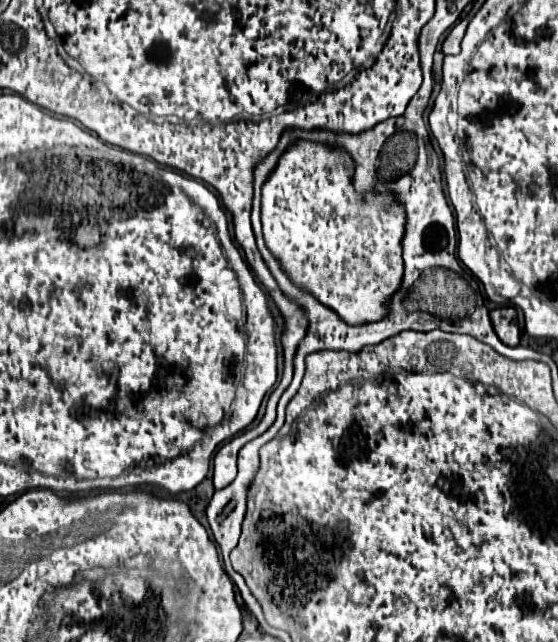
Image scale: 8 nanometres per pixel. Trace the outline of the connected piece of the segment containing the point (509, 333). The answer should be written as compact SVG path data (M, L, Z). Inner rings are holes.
M503 306L503 308L491 310L491 322L503 344L509 344L509 346L519 344L517 310L513 306Z

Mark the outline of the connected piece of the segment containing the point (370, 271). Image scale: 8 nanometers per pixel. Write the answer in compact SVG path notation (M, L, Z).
M311 142L291 146L263 184L261 222L267 248L279 258L287 276L309 290L321 304L335 310L345 322L361 324L385 316L389 296L393 296L401 284L401 234L405 232L405 212L391 202L389 196L377 192L357 198L351 186L351 166L353 164L341 150Z

